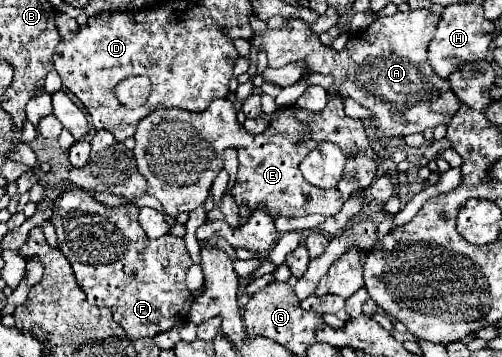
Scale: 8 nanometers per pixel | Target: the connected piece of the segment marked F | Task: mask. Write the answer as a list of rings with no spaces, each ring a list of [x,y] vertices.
[[[64,191],[54,203],[52,225],[56,227],[58,235],[58,249],[68,257],[76,281],[80,289],[86,293],[88,303],[96,307],[108,307],[114,315],[114,321],[126,331],[130,341],[142,337],[154,337],[164,333],[176,325],[188,321],[188,307],[192,305],[192,295],[186,287],[186,271],[192,265],[192,259],[186,251],[182,237],[164,235],[156,241],[150,241],[144,229],[138,223],[138,207],[134,203],[126,203],[120,207],[104,207],[102,203],[94,201],[86,191]]]

